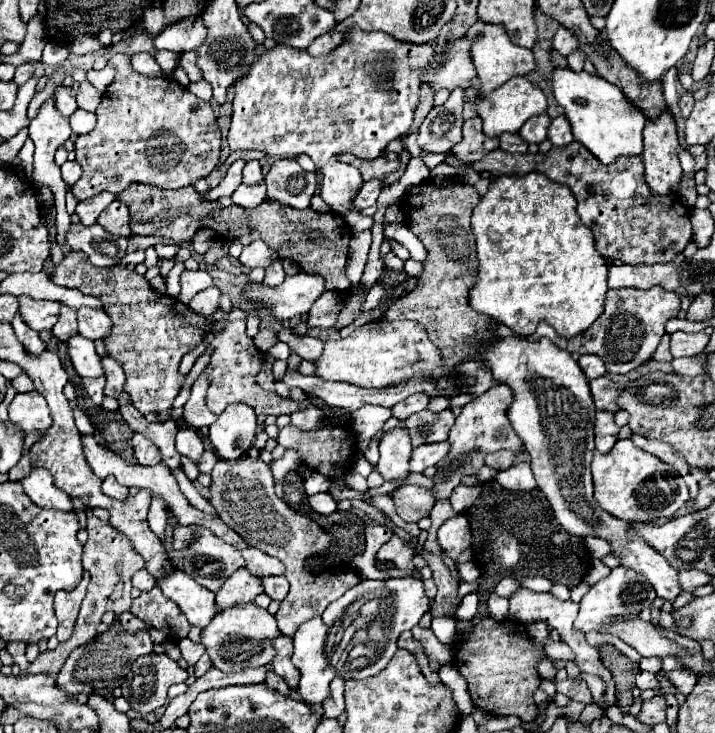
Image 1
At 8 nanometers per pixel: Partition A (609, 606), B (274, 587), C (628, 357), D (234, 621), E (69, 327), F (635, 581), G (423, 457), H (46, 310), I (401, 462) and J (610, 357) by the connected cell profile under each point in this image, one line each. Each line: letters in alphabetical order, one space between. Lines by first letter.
A F
B
C J
D
E
G
H
I

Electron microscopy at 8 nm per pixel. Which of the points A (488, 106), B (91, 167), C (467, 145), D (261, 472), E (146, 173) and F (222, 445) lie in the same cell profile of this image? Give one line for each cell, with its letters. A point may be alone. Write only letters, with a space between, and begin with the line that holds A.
A
B E
C
D
F

